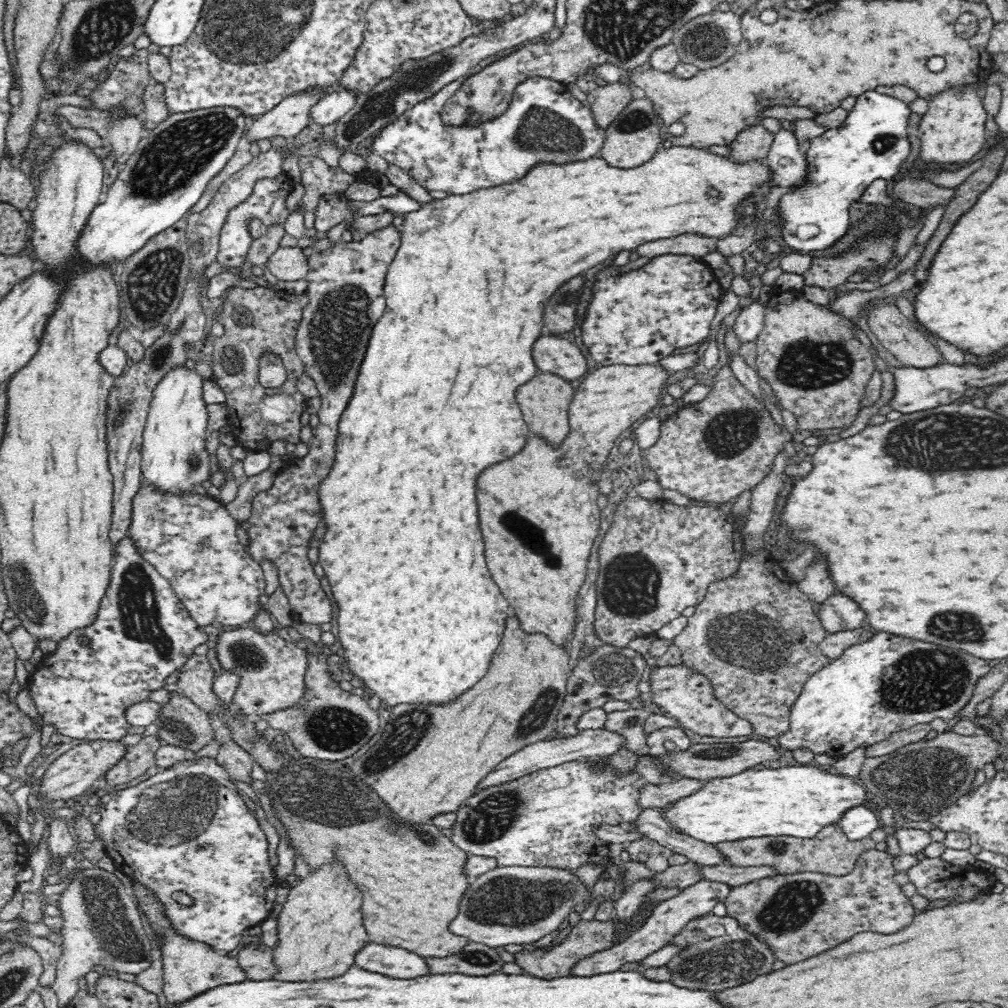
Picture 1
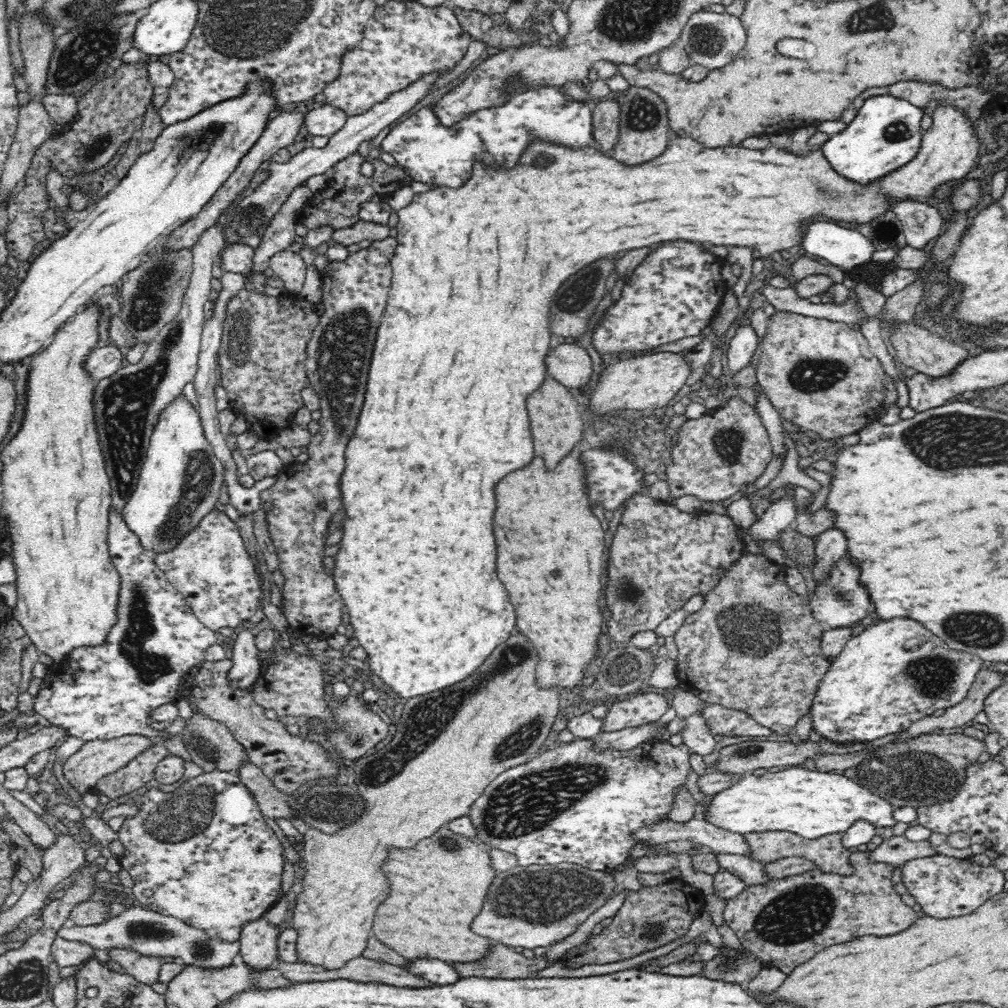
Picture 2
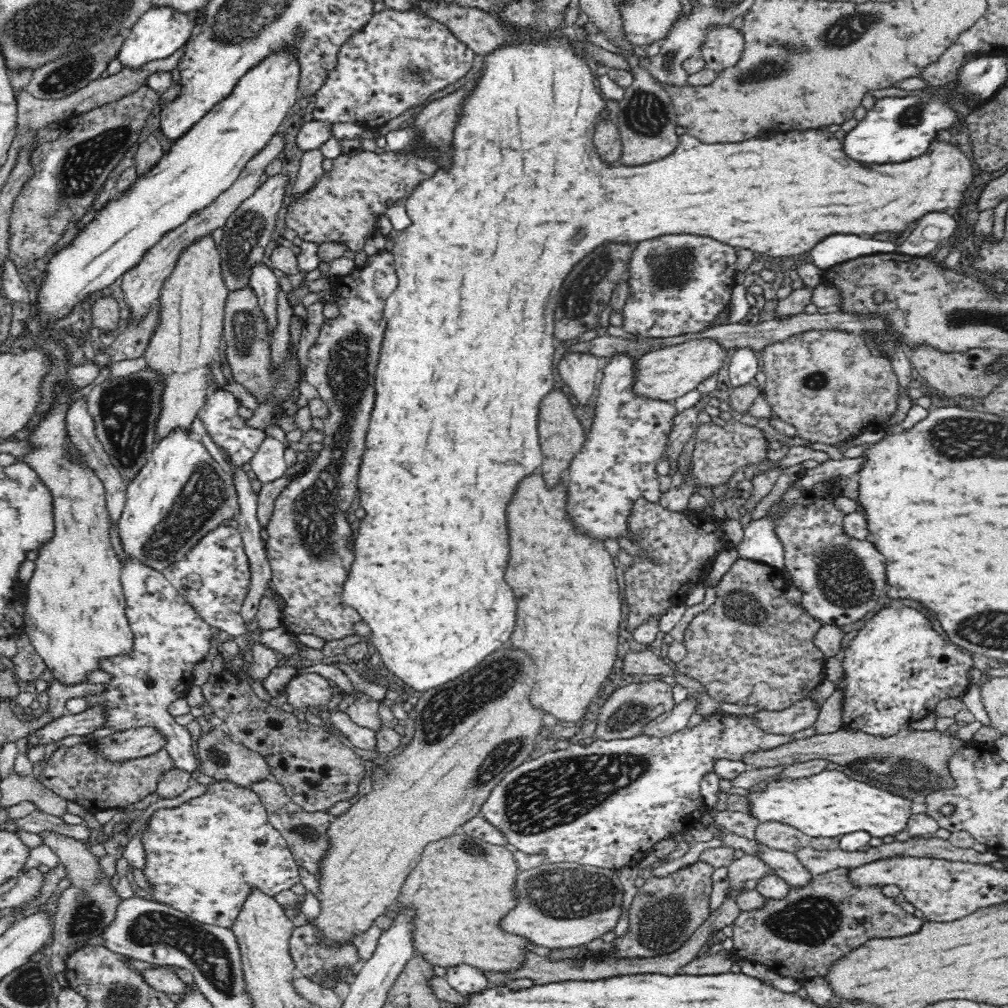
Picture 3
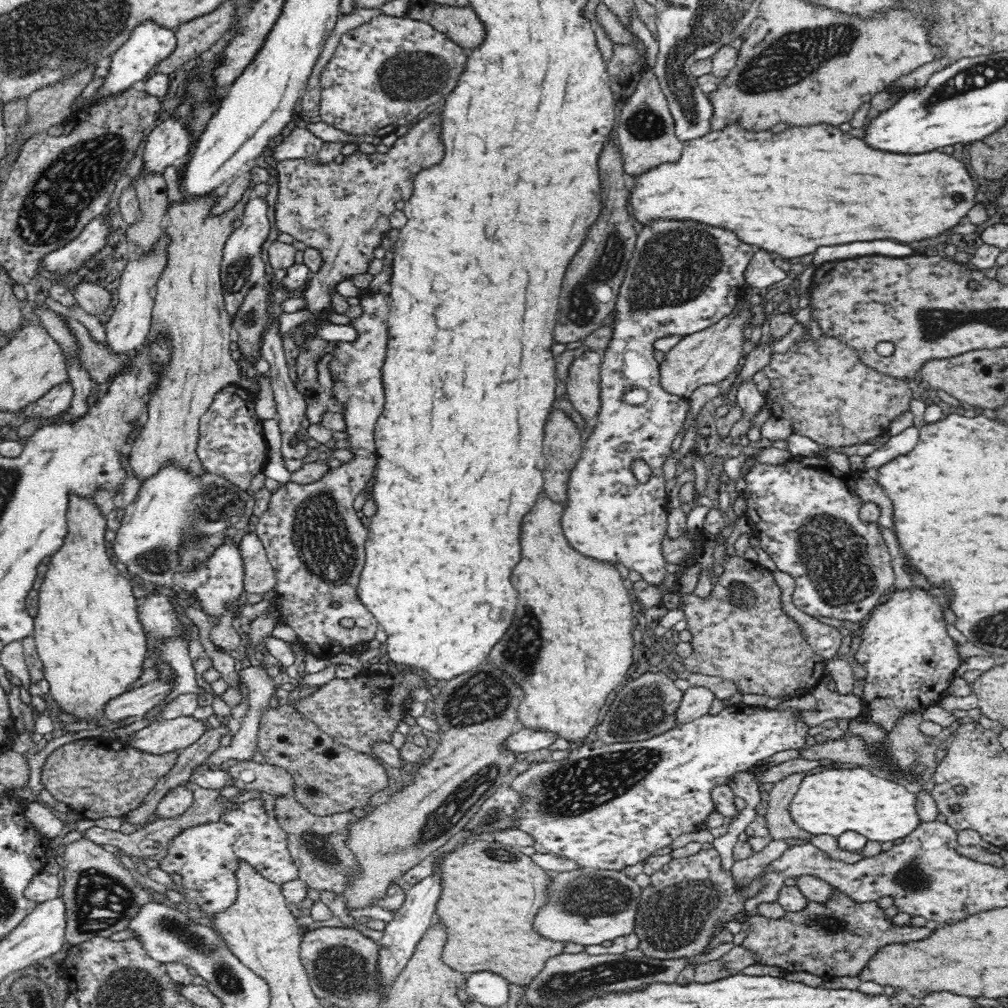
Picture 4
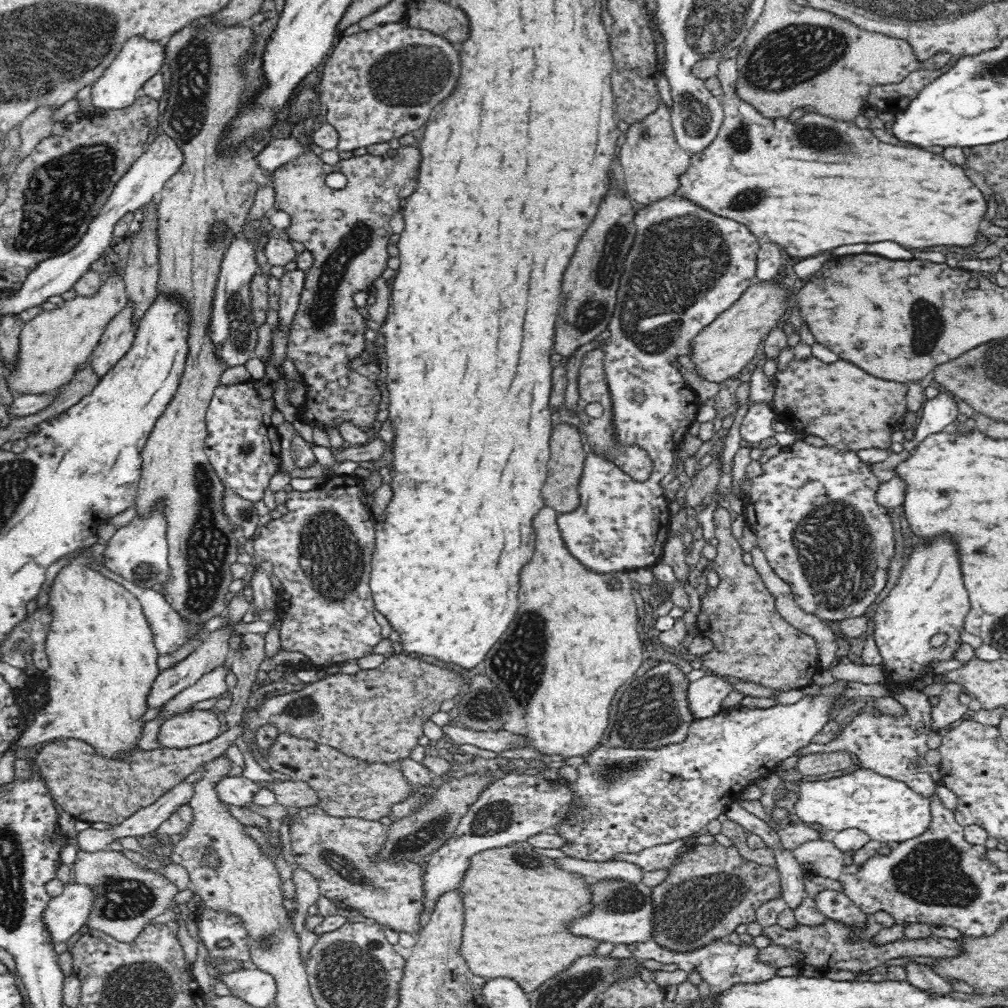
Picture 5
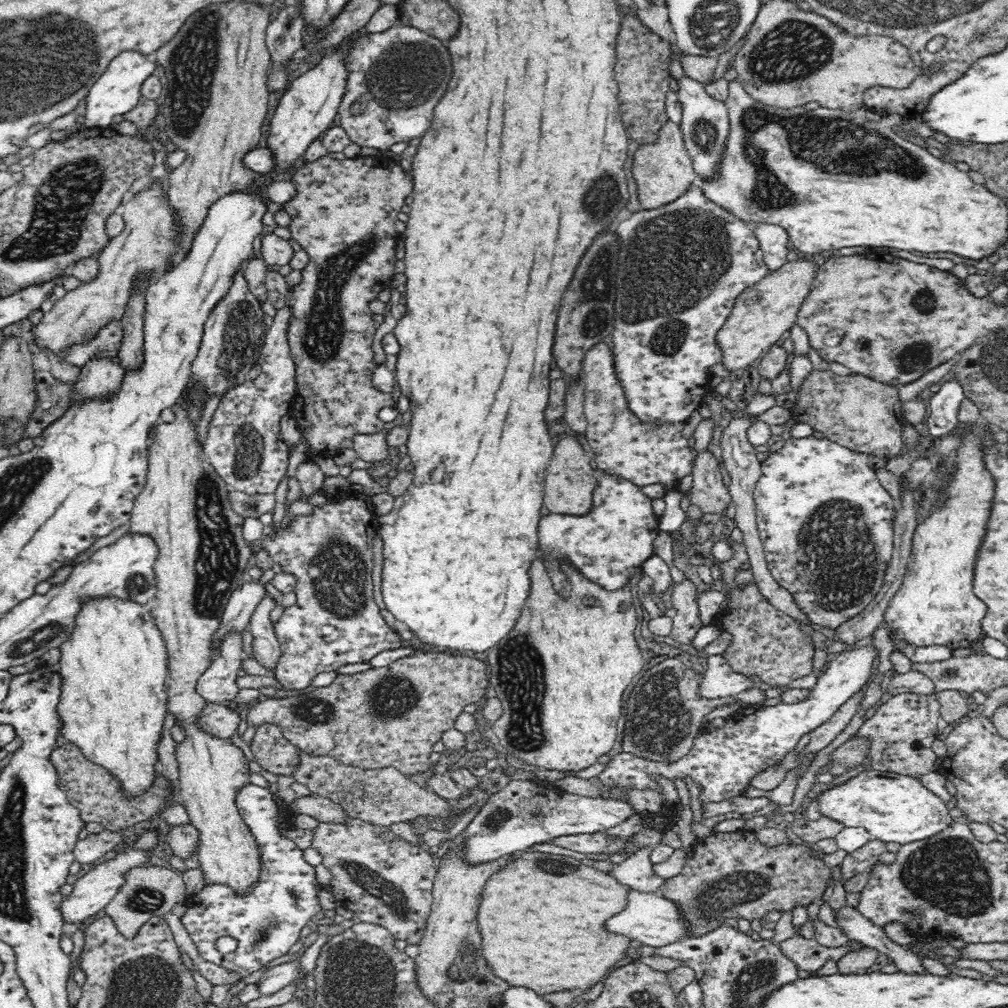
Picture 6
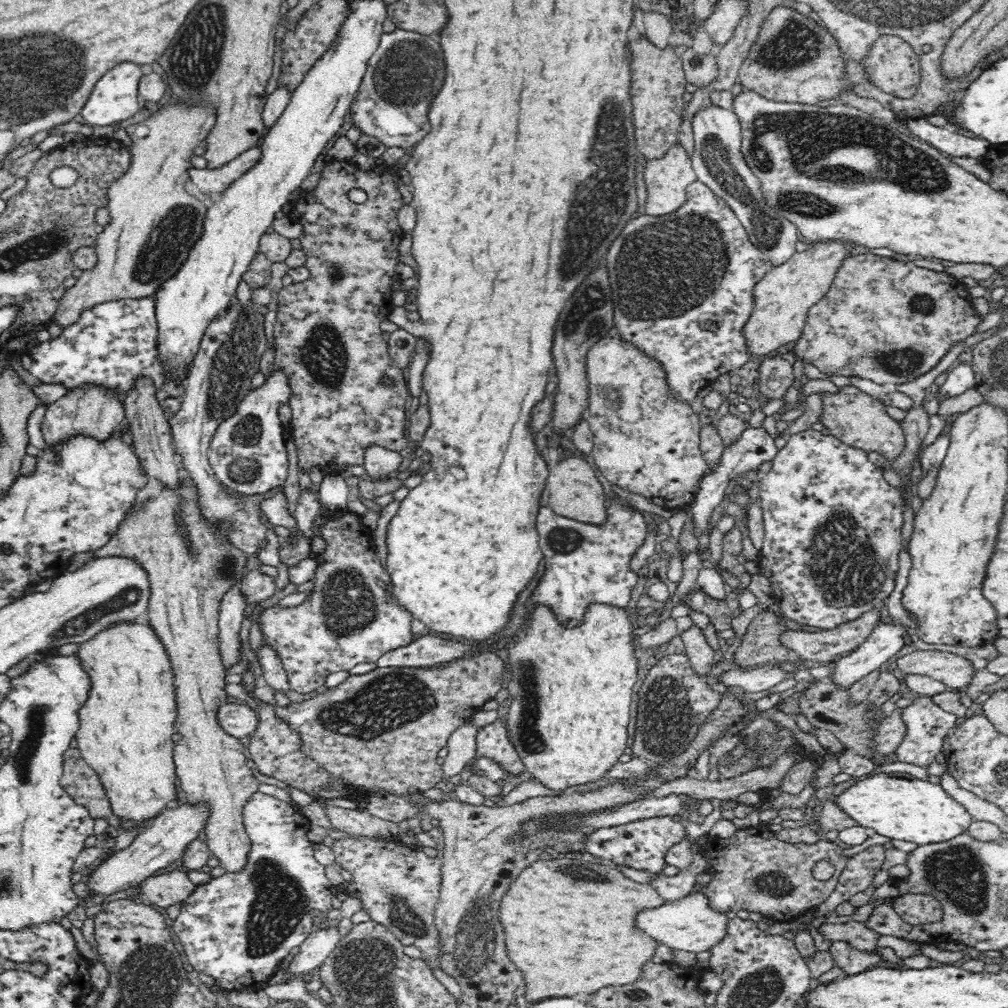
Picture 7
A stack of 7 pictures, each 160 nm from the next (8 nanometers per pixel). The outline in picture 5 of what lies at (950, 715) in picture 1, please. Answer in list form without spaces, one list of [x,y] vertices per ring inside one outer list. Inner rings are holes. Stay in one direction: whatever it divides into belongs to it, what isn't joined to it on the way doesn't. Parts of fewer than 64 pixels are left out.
[[[938,538],[930,546],[914,548],[914,552],[906,556],[897,584],[875,610],[874,642],[881,656],[880,666],[883,667],[885,675],[885,681],[880,684],[887,686],[893,692],[893,696],[904,690],[914,690],[924,676],[931,674],[933,663],[954,659],[955,652],[961,644],[960,630],[968,610],[970,610],[970,602],[962,582],[956,546],[948,538]],[[936,634],[946,634],[948,640],[936,646],[930,642],[930,638]]]

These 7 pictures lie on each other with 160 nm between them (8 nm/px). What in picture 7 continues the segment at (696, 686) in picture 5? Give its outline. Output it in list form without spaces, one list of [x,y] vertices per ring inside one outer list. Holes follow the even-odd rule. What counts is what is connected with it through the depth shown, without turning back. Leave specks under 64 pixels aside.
[[[764,666],[755,670],[734,669],[722,672],[718,688],[725,691],[734,689],[736,692],[758,693],[767,691],[780,682],[793,678],[795,671],[782,670],[780,666]]]

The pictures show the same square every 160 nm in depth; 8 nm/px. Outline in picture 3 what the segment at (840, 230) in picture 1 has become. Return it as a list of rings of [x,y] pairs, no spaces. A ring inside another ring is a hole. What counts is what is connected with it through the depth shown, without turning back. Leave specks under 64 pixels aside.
[[[919,91],[914,96],[906,97],[884,97],[876,100],[873,107],[867,110],[866,116],[857,122],[857,125],[846,132],[846,138],[843,139],[844,152],[848,158],[866,162],[866,164],[888,164],[888,162],[906,162],[917,156],[922,156],[930,147],[930,142],[936,138],[938,130],[946,130],[954,127],[958,122],[958,113],[950,109],[944,101],[945,96],[950,96],[948,92]],[[834,234],[834,236],[828,236],[824,242],[816,244],[816,248],[812,248],[809,252],[813,264],[826,271],[858,256],[870,256],[870,254],[882,254],[882,252],[894,252],[894,250],[896,246],[888,242],[878,242],[872,238],[850,236],[850,234],[844,234],[844,236]]]

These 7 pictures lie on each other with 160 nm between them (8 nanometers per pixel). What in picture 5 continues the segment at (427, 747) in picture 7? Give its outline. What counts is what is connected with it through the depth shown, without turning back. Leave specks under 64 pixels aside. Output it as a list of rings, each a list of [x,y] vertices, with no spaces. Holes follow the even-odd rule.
[[[398,651],[394,655],[387,655],[380,667],[360,669],[354,675],[340,673],[327,676],[306,685],[299,692],[270,698],[257,711],[248,713],[246,727],[255,732],[260,726],[272,724],[284,733],[331,746],[364,762],[386,763],[410,756],[410,749],[416,746],[418,737],[423,735],[422,726],[427,724],[426,720],[434,712],[440,711],[440,704],[444,700],[454,700],[461,692],[463,685],[464,680],[458,672],[438,668],[430,660]],[[236,726],[202,745],[186,749],[129,751],[118,758],[102,756],[92,745],[82,740],[54,740],[42,748],[35,762],[50,796],[64,811],[91,824],[108,822],[117,825],[138,810],[156,802],[162,794],[180,784],[194,770],[225,754],[228,746],[235,744],[240,735],[242,728]]]

